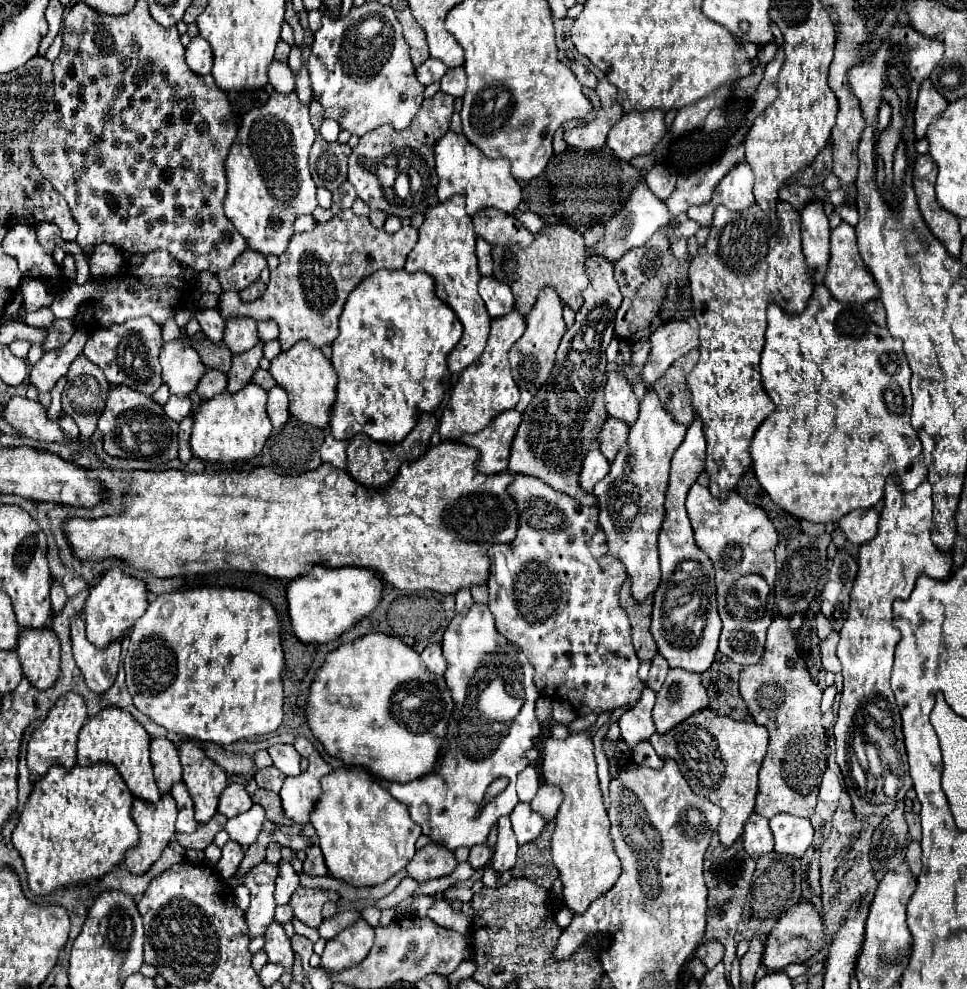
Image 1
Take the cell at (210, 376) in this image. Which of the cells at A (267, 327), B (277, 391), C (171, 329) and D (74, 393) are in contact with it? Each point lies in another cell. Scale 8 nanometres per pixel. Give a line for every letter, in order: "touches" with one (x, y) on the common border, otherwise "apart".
A: apart
B: apart
C: apart
D: apart

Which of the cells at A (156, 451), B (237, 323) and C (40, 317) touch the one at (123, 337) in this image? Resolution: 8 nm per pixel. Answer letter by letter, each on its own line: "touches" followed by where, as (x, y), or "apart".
A: touches (132, 387)
B: apart
C: apart

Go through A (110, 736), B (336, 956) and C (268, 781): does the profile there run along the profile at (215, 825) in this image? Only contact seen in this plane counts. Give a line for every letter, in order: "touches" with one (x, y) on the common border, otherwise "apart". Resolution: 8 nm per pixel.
A: apart
B: apart
C: apart

